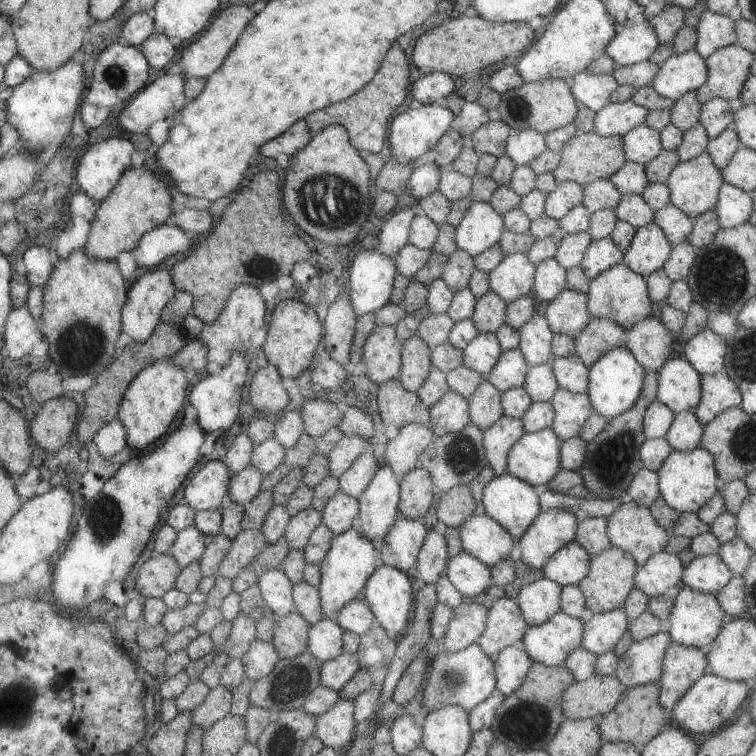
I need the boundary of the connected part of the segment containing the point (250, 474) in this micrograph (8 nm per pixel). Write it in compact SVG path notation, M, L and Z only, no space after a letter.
M247 465L243 470L230 475L226 494L233 503L247 504L261 490L263 477L256 468Z

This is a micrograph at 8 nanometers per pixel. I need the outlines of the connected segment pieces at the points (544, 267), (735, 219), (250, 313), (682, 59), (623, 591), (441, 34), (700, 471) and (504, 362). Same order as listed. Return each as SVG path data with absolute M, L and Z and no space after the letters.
M551 257L536 264L533 273L533 296L540 302L549 302L565 289L566 270Z
M723 181L714 206L720 228L743 224L753 212L752 195Z
M240 284L229 292L227 300L225 300L219 316L206 326L196 336L196 339L206 348L206 372L213 374L219 372L231 358L233 352L239 354L247 353L249 350L249 340L251 334L264 326L265 320L265 303L261 296L259 296L259 287L251 286L250 284Z
M691 49L681 54L672 53L659 65L650 83L659 96L674 101L687 91L696 91L705 82L706 74L704 59Z
M607 547L605 550L590 557L588 571L585 576L576 584L584 598L584 603L592 613L604 613L620 608L634 587L633 574L637 565L633 558L617 547Z
M469 7L465 12L450 20L444 19L438 27L425 31L414 43L411 62L421 75L430 72L448 74L450 77L465 77L475 71L501 62L507 56L524 51L537 37L527 22L494 23L483 20Z
M699 446L687 452L672 450L655 474L660 497L678 513L696 513L719 487L713 456Z
M518 348L501 351L497 362L484 377L499 392L521 387L528 371L528 364Z

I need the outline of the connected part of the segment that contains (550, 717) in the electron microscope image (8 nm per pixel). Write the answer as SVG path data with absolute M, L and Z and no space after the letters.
M541 663L531 664L523 679L523 684L499 703L489 729L494 740L505 744L509 750L544 750L553 738L553 733L565 720L561 712L561 692L573 682L571 672L565 666L547 667Z

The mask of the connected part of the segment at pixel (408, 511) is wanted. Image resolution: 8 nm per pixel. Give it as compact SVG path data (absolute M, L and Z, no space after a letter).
M416 466L404 474L398 484L398 512L413 520L425 516L433 498L429 474Z

